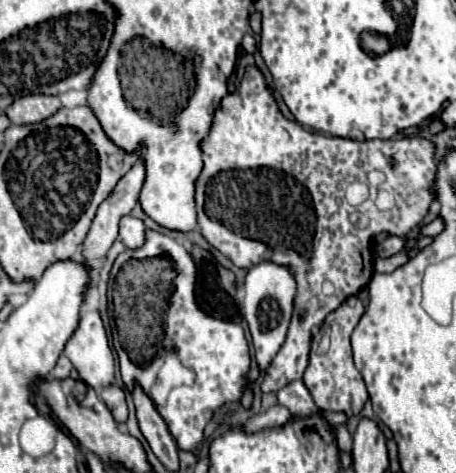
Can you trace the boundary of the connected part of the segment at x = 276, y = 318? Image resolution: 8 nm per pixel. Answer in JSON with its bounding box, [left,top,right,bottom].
[243,262,295,370]

